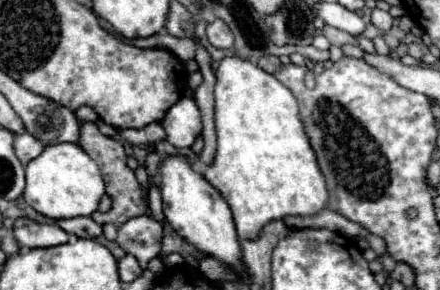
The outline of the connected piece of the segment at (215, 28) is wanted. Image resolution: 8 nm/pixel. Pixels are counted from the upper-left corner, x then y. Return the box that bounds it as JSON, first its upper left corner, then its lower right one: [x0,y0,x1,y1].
[206,19,234,49]

